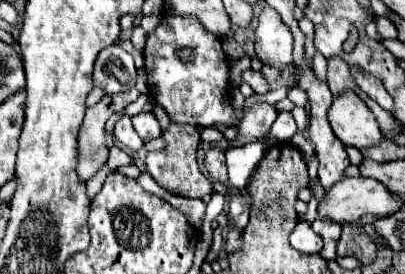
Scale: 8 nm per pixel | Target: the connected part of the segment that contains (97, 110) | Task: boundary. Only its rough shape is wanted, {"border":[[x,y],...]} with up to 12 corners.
{"border":[[140,93],[104,95],[78,131],[78,181],[88,183],[106,163],[102,127]]}

